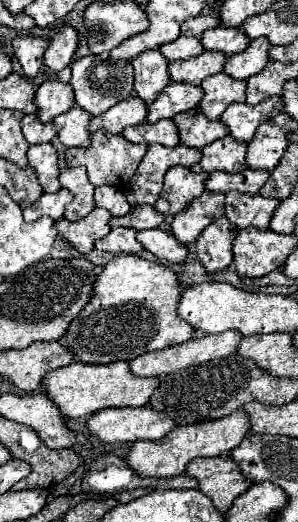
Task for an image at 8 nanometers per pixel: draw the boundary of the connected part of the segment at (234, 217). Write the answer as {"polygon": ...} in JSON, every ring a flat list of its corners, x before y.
{"polygon":[[229,191,225,197,227,197,225,199,225,217,239,229,247,229,247,227,269,229,273,211,279,205,277,199,261,197,261,195,251,197,251,195,245,195,239,191]]}

